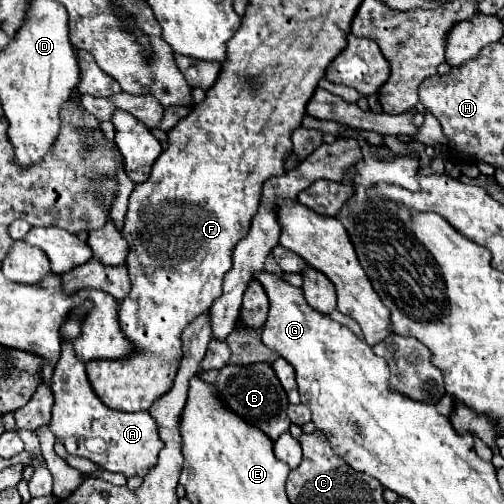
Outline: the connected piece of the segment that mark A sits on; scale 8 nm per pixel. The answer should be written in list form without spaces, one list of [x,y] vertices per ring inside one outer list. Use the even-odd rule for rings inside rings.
[[[85,300],[79,308],[71,312],[71,316],[61,326],[61,358],[53,370],[51,390],[55,394],[53,418],[49,422],[51,432],[59,442],[65,444],[67,452],[73,456],[83,456],[99,464],[109,472],[121,472],[127,478],[131,476],[145,476],[147,470],[157,462],[157,454],[163,448],[163,442],[157,434],[157,424],[149,412],[123,412],[105,406],[99,396],[93,392],[85,362],[75,356],[73,340],[81,336],[83,320],[87,312],[93,308],[91,300]],[[99,440],[99,448],[91,448],[91,442]]]

